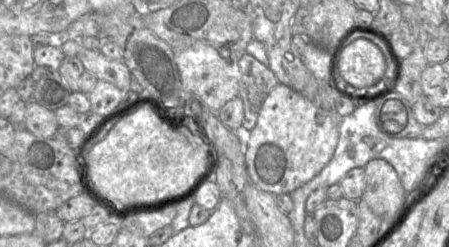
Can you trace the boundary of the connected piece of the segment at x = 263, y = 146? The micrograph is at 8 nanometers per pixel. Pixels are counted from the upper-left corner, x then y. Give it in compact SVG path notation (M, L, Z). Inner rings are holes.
M278 83L264 100L256 126L245 134L245 159L251 181L261 190L280 194L291 193L313 179L335 153L340 119L336 113L325 111L294 89Z

